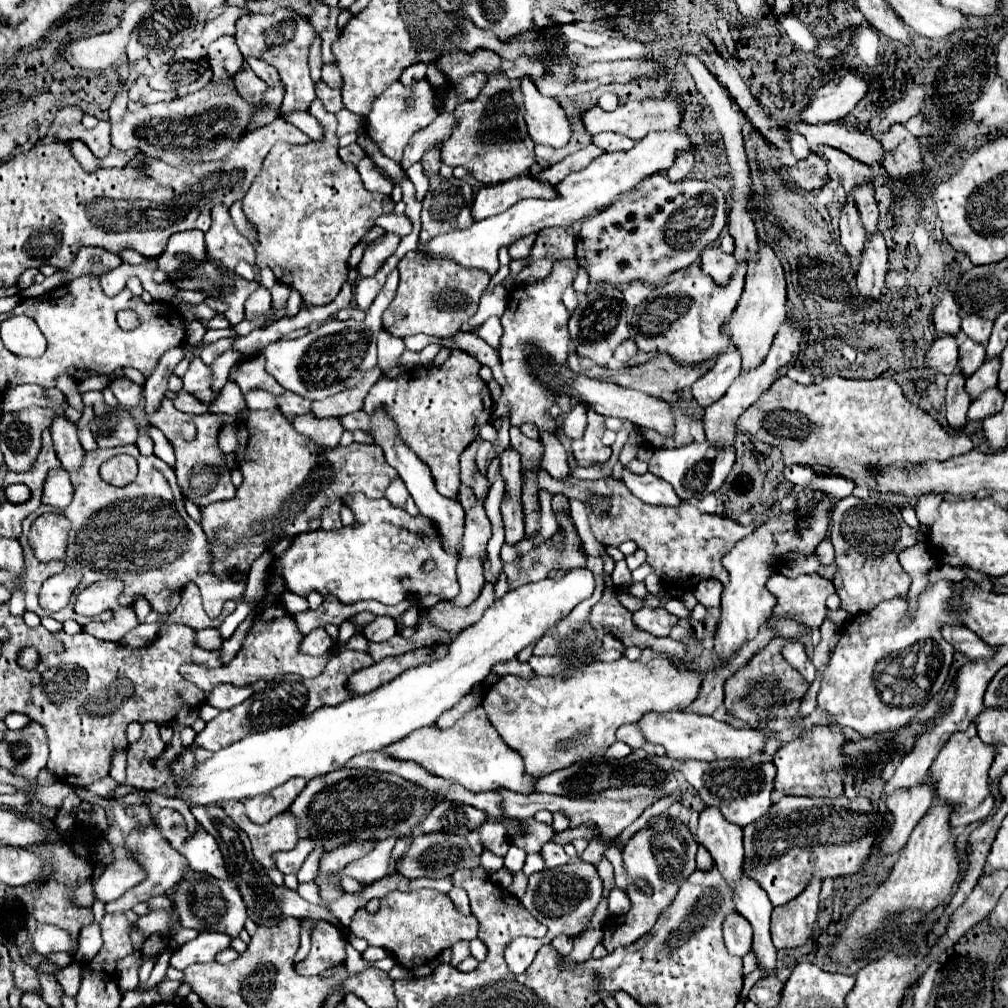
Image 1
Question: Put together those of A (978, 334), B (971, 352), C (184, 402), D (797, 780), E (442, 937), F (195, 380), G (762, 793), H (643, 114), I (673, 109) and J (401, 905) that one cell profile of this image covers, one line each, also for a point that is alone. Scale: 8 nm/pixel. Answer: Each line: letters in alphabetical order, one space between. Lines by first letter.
A
B
C
D
E J
F
G
H I

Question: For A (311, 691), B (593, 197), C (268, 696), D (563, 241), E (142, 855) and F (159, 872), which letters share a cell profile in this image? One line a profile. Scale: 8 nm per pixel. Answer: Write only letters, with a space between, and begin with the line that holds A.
A C
B
D
E F

